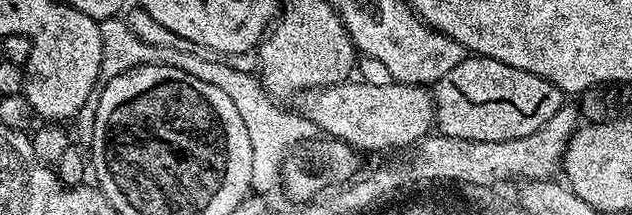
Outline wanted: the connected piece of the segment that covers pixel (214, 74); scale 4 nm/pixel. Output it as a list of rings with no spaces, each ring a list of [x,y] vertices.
[[[105,18],[98,21],[100,28],[100,39],[103,40],[103,59],[100,65],[99,80],[102,83],[110,82],[115,76],[121,75],[125,71],[133,70],[139,66],[167,66],[179,68],[180,71],[187,72],[188,75],[197,80],[206,81],[215,88],[222,89],[227,96],[231,97],[231,102],[239,111],[246,125],[247,134],[251,137],[252,160],[253,160],[253,184],[252,189],[258,195],[268,195],[268,190],[278,189],[279,178],[273,174],[261,174],[264,166],[277,166],[286,160],[291,146],[295,142],[297,132],[316,131],[316,126],[304,115],[287,110],[280,110],[280,106],[272,95],[266,92],[260,77],[245,72],[239,68],[229,66],[228,61],[216,58],[210,59],[201,56],[194,56],[183,52],[181,49],[163,48],[162,46],[149,45],[143,40],[139,40],[126,23],[120,18]]]

